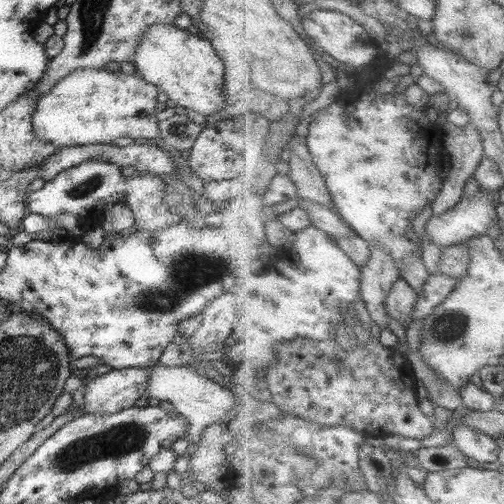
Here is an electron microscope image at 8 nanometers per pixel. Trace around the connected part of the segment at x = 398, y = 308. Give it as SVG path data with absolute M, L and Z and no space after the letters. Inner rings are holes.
M401 278L388 297L389 314L407 329L414 322L414 311L416 311L418 299L420 299L418 292L408 284L408 281Z

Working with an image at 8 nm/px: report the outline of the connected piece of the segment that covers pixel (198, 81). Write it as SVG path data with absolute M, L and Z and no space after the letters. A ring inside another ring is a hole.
M153 24L145 30L135 54L137 75L154 84L177 106L189 113L200 113L205 117L217 112L227 113L227 98L223 92L225 64L214 50L211 42L198 33L182 30L174 24Z

